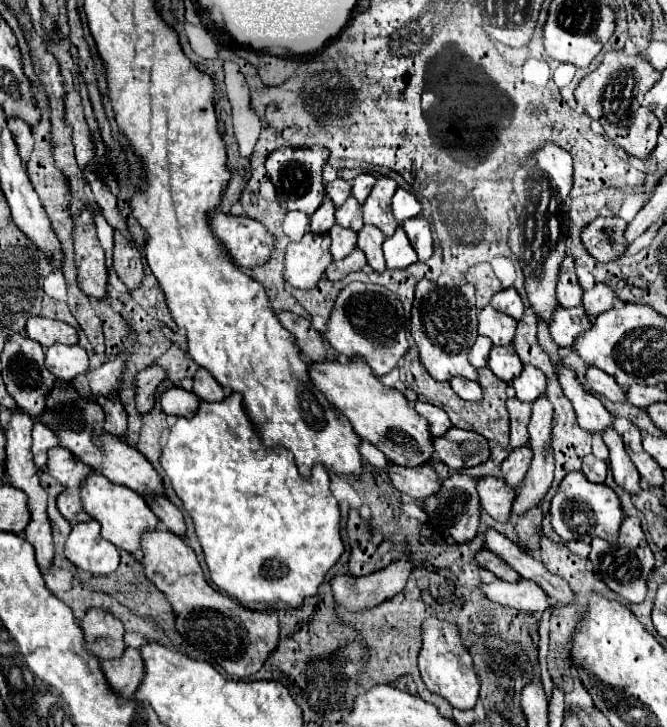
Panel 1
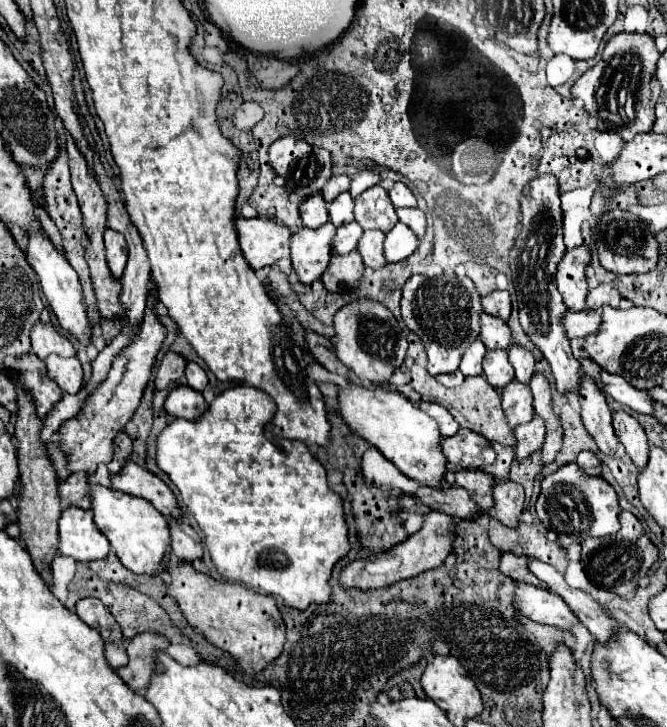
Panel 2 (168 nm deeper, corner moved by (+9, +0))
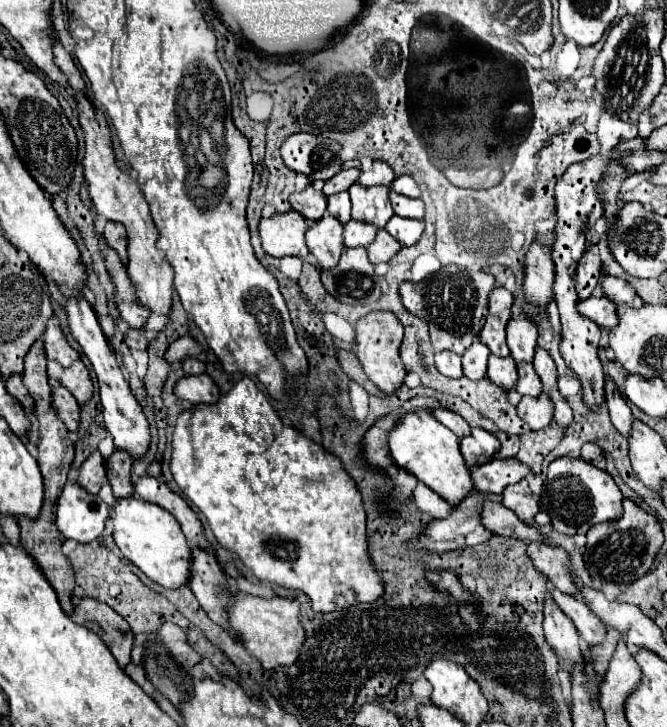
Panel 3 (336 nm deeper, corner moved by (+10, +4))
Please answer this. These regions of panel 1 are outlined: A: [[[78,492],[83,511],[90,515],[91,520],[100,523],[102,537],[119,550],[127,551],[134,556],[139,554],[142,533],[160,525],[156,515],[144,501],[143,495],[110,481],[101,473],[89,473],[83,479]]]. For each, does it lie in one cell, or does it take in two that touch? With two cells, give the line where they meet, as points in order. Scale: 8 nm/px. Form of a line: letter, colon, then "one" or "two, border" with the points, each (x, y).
A: one

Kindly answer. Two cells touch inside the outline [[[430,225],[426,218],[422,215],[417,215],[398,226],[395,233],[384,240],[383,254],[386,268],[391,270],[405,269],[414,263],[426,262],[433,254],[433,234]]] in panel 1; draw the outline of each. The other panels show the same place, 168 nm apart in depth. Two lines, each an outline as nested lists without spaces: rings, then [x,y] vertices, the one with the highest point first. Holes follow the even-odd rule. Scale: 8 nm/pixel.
[[[422,215],[408,219],[401,225],[417,253],[418,262],[426,262],[433,254],[433,234],[430,225]]]
[[[398,226],[391,237],[384,240],[383,254],[388,269],[405,269],[418,262],[418,256],[412,247],[406,232]]]

